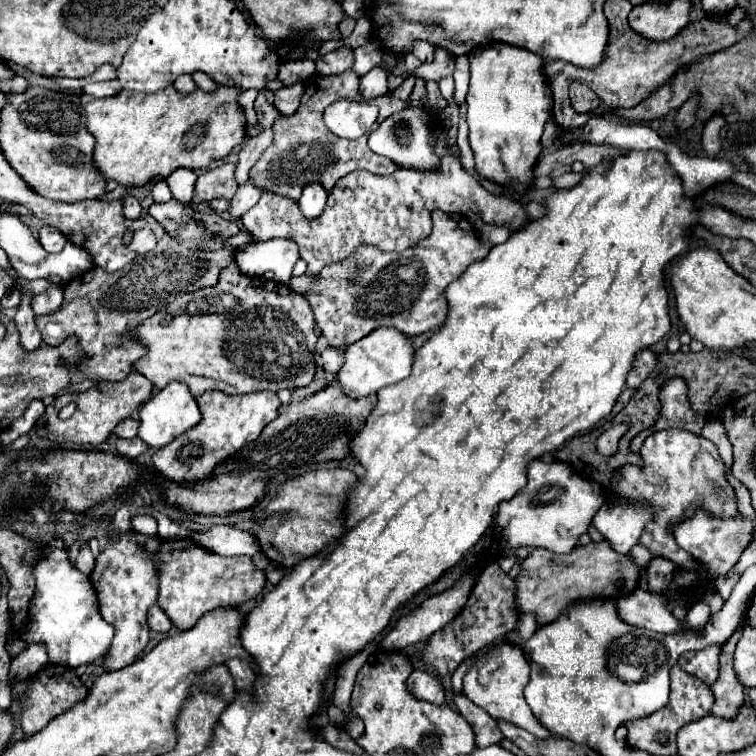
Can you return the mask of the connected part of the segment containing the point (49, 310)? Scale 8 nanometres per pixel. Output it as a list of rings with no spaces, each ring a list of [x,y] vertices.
[[[51,284],[47,292],[33,296],[33,312],[37,316],[41,314],[53,314],[63,304],[63,288],[59,284]]]

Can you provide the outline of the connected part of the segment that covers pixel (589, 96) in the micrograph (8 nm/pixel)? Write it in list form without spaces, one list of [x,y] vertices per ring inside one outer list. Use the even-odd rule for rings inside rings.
[[[571,84],[569,86],[569,98],[571,98],[571,106],[577,114],[583,114],[583,112],[589,112],[593,108],[599,106],[599,98],[595,96],[593,90],[589,90],[587,86],[581,86],[581,84]]]

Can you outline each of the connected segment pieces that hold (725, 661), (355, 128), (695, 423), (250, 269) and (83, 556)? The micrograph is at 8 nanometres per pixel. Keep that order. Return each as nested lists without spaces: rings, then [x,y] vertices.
[[[737,630],[725,644],[721,652],[721,668],[719,668],[719,680],[711,686],[715,694],[715,704],[711,708],[713,716],[731,720],[739,714],[739,708],[745,704],[745,688],[739,684],[735,672],[733,672],[733,652],[735,644],[741,636],[741,630]]]
[[[337,100],[325,108],[325,124],[333,134],[341,138],[357,140],[369,132],[377,120],[377,108],[371,104],[361,104],[355,100]]]
[[[669,378],[665,386],[659,390],[659,402],[661,402],[661,416],[657,418],[655,426],[641,432],[631,441],[631,450],[639,452],[641,444],[645,439],[663,428],[681,428],[693,434],[699,434],[703,428],[703,414],[693,412],[689,406],[689,396],[687,396],[687,386],[683,378]]]
[[[273,238],[265,242],[253,242],[237,248],[235,262],[243,274],[263,276],[265,272],[275,274],[275,282],[289,284],[291,268],[299,260],[297,244],[289,238]]]
[[[81,548],[79,556],[77,556],[77,560],[75,560],[75,568],[81,570],[85,576],[89,576],[91,570],[93,570],[93,562],[95,562],[95,558],[93,558],[91,550],[89,550],[89,548]]]

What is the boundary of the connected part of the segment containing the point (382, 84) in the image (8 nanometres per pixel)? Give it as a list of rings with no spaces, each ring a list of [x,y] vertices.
[[[381,66],[371,68],[365,76],[361,76],[361,84],[359,84],[359,94],[363,100],[371,100],[377,96],[387,94],[387,72]]]

